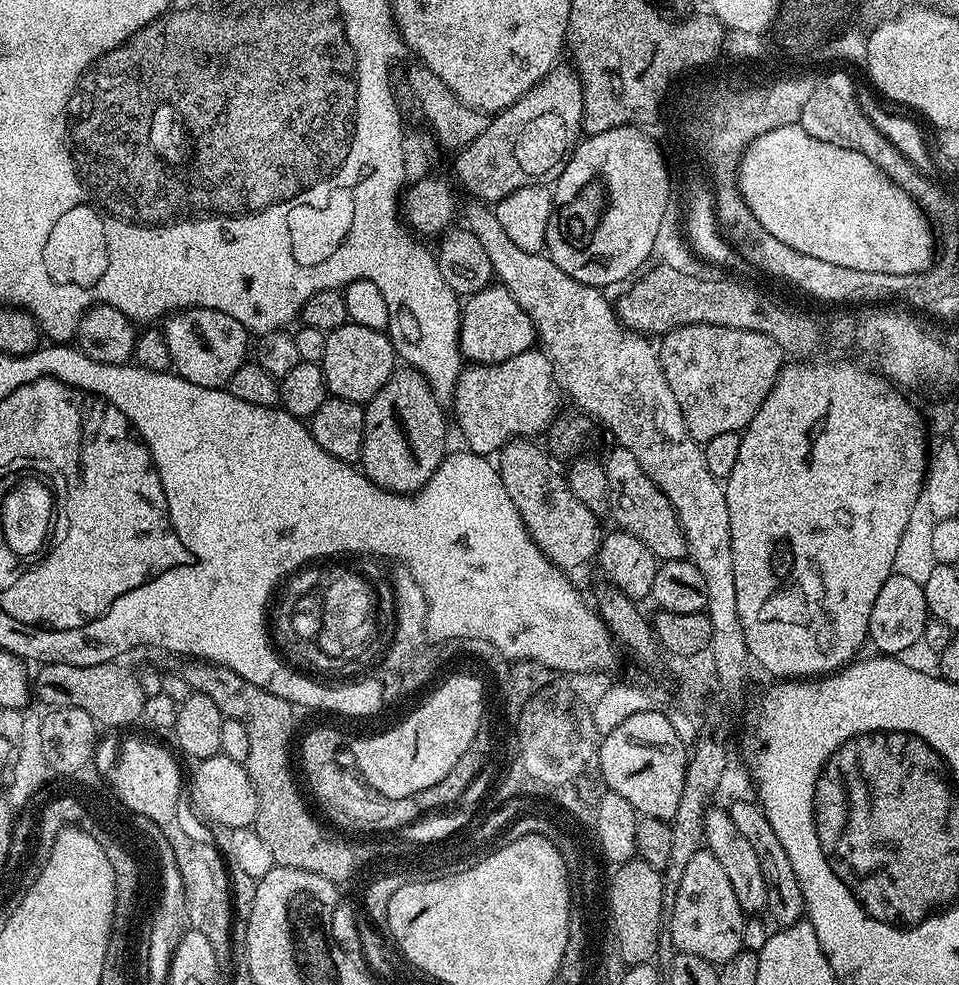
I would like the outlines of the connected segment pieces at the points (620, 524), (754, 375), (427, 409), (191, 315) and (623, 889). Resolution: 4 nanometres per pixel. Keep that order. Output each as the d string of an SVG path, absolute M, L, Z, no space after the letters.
M619 446L613 449L608 460L603 461L603 466L608 472L608 507L610 516L616 519L615 527L646 542L657 561L685 559L688 556L688 543L670 498L666 498L666 494L662 494L662 490L650 479L646 470L638 466L638 458L634 458L630 450Z
M682 325L663 337L658 344L662 374L678 400L686 430L698 442L718 438L718 434L743 433L758 414L762 402L771 394L780 370L786 363L786 353L766 334L750 329L728 329L716 325Z
M397 367L364 410L364 445L358 461L364 475L385 492L420 491L450 448L444 408L417 368Z
M186 308L171 313L163 321L162 331L166 346L170 346L172 368L176 375L194 382L194 386L224 388L230 378L234 378L234 370L245 364L250 356L250 333L244 329L242 322L230 318L230 314L222 314L222 310Z
M633 858L615 869L612 881L608 884L608 907L606 912L610 917L611 932L616 936L617 949L625 965L646 964L657 959L656 951L659 948L659 940L662 929L666 924L666 909L662 902L662 890L664 889L664 877L661 869L650 866L645 860Z

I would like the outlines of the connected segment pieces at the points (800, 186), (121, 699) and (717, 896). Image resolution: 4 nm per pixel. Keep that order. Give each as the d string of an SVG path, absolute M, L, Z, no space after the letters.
M799 123L771 128L768 132L757 136L756 140L747 146L740 162L739 185L746 206L750 206L754 218L758 218L761 226L770 234L774 234L774 238L778 238L778 242L782 242L786 246L794 246L794 250L798 250L802 254L810 254L810 258L822 258L822 262L834 262L834 266L850 266L854 270L870 270L871 272L902 274L903 276L927 272L929 268L933 267L932 255L934 258L938 252L938 244L934 239L934 228L916 200L906 190L896 185L874 162L866 158L866 155L811 137L806 128L801 127Z
M120 662L107 664L95 664L94 666L74 666L73 664L45 664L34 672L34 696L42 703L52 708L73 708L74 710L86 710L90 718L94 718L97 725L108 728L124 728L127 724L139 721L144 714L144 694L140 685L139 675L128 668L123 668Z
M707 850L694 854L682 874L682 882L678 882L678 894L670 909L670 935L675 951L698 954L698 958L706 958L717 966L724 964L744 947L742 930L745 919L746 913L738 906L738 897L718 858Z

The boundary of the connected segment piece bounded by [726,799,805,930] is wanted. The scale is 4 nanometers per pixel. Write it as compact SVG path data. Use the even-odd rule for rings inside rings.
M736 800L732 805L727 805L726 810L730 818L734 818L734 826L738 826L739 832L746 837L746 842L754 846L754 854L758 854L758 862L762 862L762 874L768 887L766 916L773 925L776 923L777 929L783 930L797 924L805 915L802 888L798 886L798 878L794 874L794 866L790 866L790 858L787 857L786 850L782 850L782 842L778 842L778 836L774 834L774 828L770 826L759 803L749 800Z

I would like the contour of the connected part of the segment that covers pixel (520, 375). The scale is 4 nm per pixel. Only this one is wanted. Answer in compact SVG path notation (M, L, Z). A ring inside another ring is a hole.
M529 350L522 354L514 354L514 358L506 358L506 362L497 364L469 363L463 369L456 383L456 392L451 403L456 404L456 424L464 435L467 451L478 456L491 457L499 453L505 444L517 438L536 438L552 424L556 411L560 408L562 388L558 383L558 373L547 352Z

